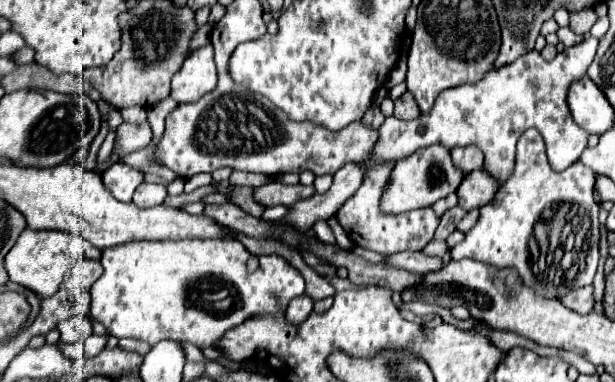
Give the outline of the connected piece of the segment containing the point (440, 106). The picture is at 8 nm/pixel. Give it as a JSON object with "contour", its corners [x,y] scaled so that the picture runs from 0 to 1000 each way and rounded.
{"contour":[[[956,99],[943,120],[920,126],[898,162],[888,162],[872,131],[865,131],[839,157],[839,168],[826,168],[813,183],[797,183],[774,220],[719,241],[709,257],[706,283],[676,314],[660,319],[634,304],[615,340],[618,366],[605,408],[611,424],[634,424],[660,414],[680,387],[702,377],[722,377],[728,387],[774,377],[790,408],[787,440],[800,450],[800,461],[807,461],[813,476],[823,476],[836,440],[836,393],[846,351],[859,335],[872,335],[878,351],[885,351],[894,435],[904,450],[920,445],[946,408],[956,372],[956,346],[930,319],[920,246],[924,225],[953,194],[969,126],[972,105]]]}

